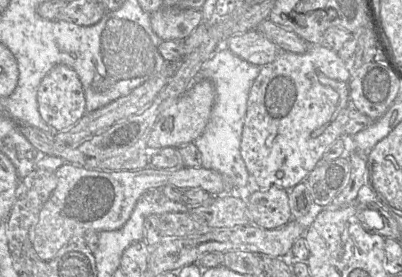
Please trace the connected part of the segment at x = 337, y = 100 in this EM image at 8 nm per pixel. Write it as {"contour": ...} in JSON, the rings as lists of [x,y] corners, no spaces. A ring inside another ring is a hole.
{"contour":[[[325,44],[310,45],[308,50],[303,54],[281,51],[273,62],[260,67],[260,73],[250,89],[241,141],[241,156],[251,175],[253,188],[268,189],[270,187],[279,187],[285,190],[292,190],[297,184],[303,182],[311,171],[313,171],[331,145],[337,139],[344,138],[344,126],[348,116],[350,79],[351,72],[347,68],[346,61]]]}

